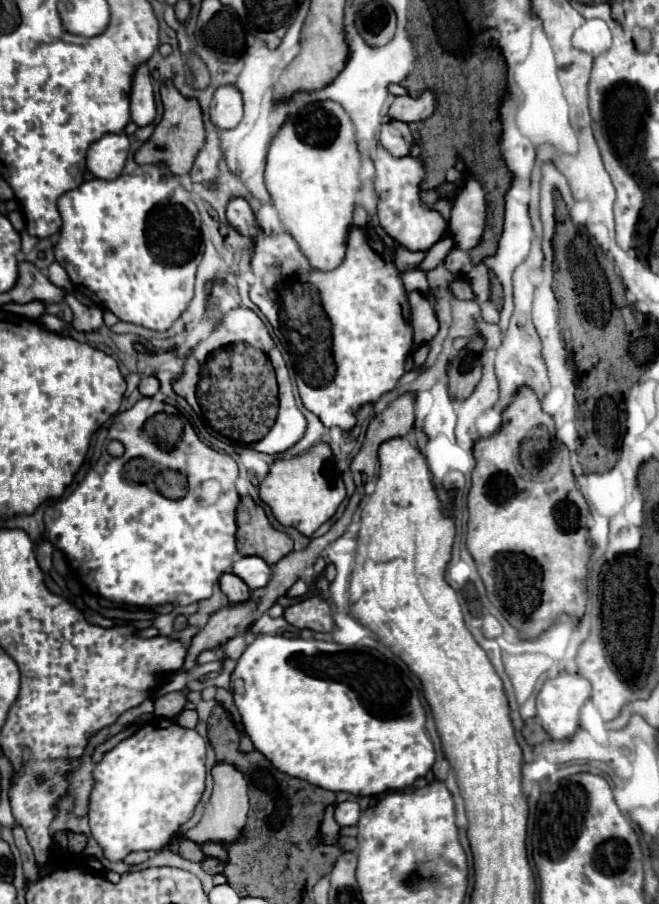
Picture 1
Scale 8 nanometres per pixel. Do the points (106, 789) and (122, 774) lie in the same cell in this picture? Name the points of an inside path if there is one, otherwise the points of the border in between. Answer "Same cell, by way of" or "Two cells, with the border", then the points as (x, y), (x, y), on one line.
Same cell, by way of (111, 794)

